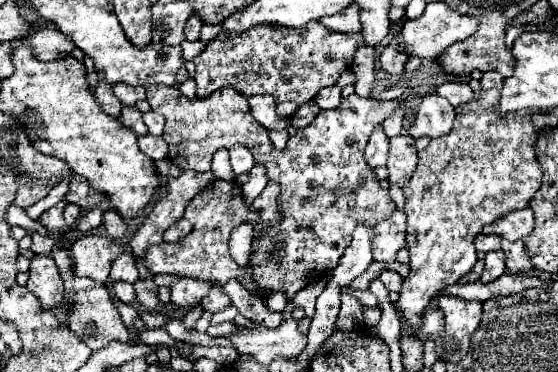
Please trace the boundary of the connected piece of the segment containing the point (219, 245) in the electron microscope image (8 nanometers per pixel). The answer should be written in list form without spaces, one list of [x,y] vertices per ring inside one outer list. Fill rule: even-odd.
[[[268,182],[262,194],[248,204],[242,188],[228,188],[228,190],[216,190],[216,186],[208,186],[200,190],[186,206],[184,218],[192,222],[192,232],[176,242],[176,244],[158,244],[152,248],[152,254],[146,254],[144,264],[148,266],[150,272],[154,274],[176,274],[176,276],[188,276],[188,278],[198,278],[198,280],[208,280],[216,284],[226,284],[226,280],[236,278],[246,290],[250,290],[254,296],[264,298],[264,290],[256,286],[252,278],[252,266],[240,266],[232,260],[230,250],[228,250],[228,238],[232,230],[238,224],[250,224],[254,230],[264,232],[268,228],[274,228],[282,220],[282,206],[278,202],[280,196],[280,186],[276,182]]]

